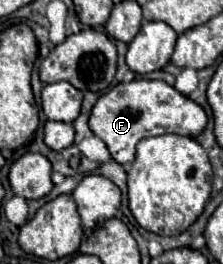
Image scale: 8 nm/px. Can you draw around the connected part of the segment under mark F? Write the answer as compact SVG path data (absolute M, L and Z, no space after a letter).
M135 79L131 83L119 83L111 91L107 91L99 101L93 105L89 127L91 131L109 145L111 157L125 165L135 159L135 145L143 137L163 135L163 133L177 133L187 137L197 137L207 125L205 111L191 101L189 97L181 95L175 87L167 85L165 81L151 81L151 79Z

